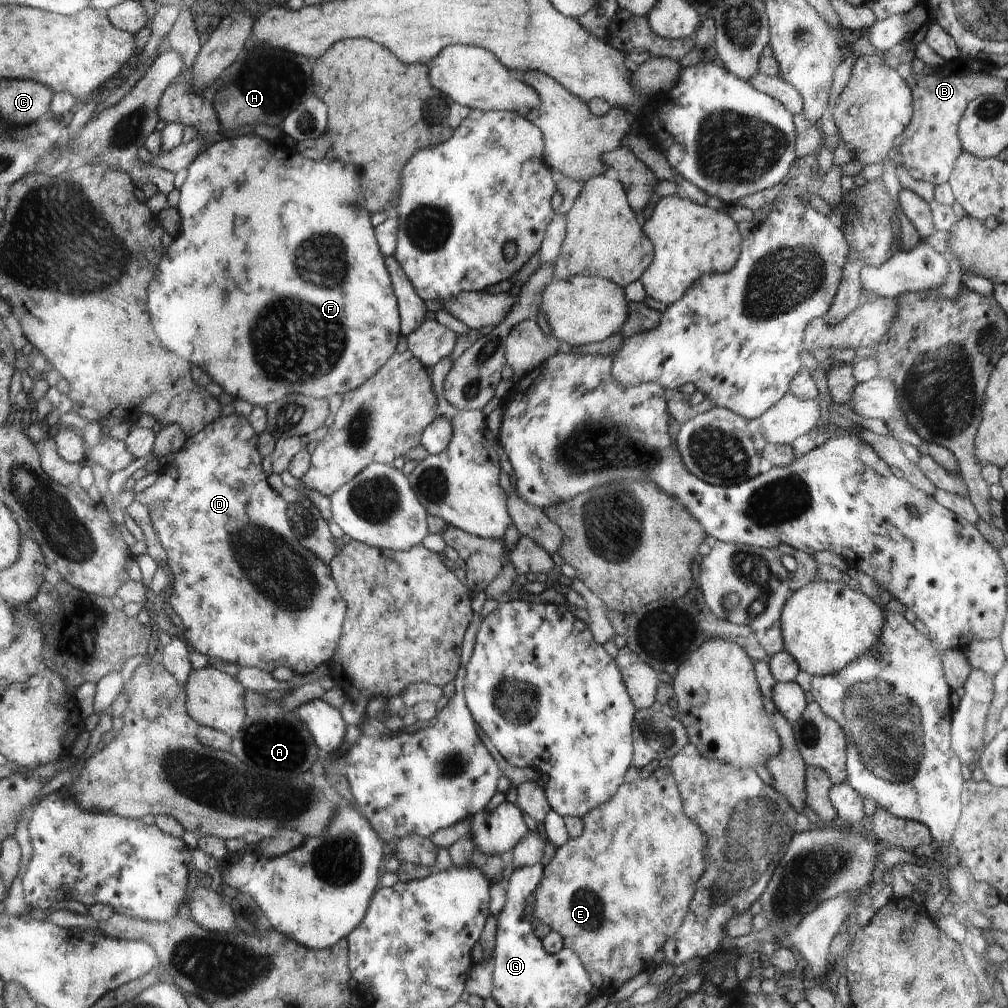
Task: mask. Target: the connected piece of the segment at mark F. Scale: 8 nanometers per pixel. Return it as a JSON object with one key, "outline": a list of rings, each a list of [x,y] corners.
{"outline":[[[256,133],[246,136],[238,136],[233,139],[222,139],[213,145],[210,145],[198,157],[198,160],[192,164],[188,170],[188,178],[186,179],[181,190],[181,199],[179,203],[179,212],[184,222],[184,230],[182,230],[182,238],[176,238],[176,244],[172,244],[170,254],[164,258],[162,262],[162,270],[158,270],[156,278],[154,278],[154,286],[150,286],[150,310],[154,314],[154,326],[158,326],[158,336],[162,338],[162,342],[166,346],[170,346],[170,350],[174,350],[176,354],[182,354],[184,358],[190,358],[190,362],[198,364],[205,368],[213,378],[214,382],[220,384],[225,388],[226,399],[242,399],[250,402],[253,405],[260,405],[261,407],[268,406],[273,402],[281,400],[284,394],[288,392],[298,392],[298,394],[306,396],[314,396],[314,398],[330,398],[334,394],[346,394],[352,392],[354,388],[364,385],[370,377],[373,377],[378,369],[386,364],[386,361],[393,356],[400,338],[400,318],[398,318],[398,306],[396,306],[396,295],[393,291],[392,281],[388,274],[388,269],[384,266],[384,258],[382,258],[382,250],[378,248],[374,238],[374,228],[370,224],[369,210],[365,209],[365,196],[360,184],[360,176],[354,170],[354,166],[350,164],[340,164],[340,162],[330,162],[330,160],[306,160],[300,154],[286,154],[282,148],[276,148],[274,144],[262,140]]]}

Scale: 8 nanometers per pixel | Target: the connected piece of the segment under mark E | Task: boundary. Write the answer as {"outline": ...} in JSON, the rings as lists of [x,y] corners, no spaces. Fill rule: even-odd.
{"outline":[[[668,767],[658,768],[648,778],[639,778],[637,781],[622,785],[612,798],[602,803],[602,806],[593,808],[582,819],[582,834],[576,839],[570,838],[565,845],[557,848],[550,862],[544,865],[544,877],[538,883],[538,890],[535,891],[535,911],[533,914],[540,922],[548,924],[552,931],[556,931],[562,936],[564,947],[577,951],[581,961],[590,972],[592,981],[596,984],[597,992],[599,992],[602,984],[612,984],[614,988],[619,988],[624,982],[632,980],[638,972],[644,971],[644,964],[648,965],[648,961],[653,960],[654,954],[662,946],[665,946],[666,941],[681,928],[682,923],[685,921],[686,913],[689,911],[690,901],[696,892],[697,882],[704,876],[705,870],[709,865],[709,858],[706,856],[708,838],[696,826],[696,821],[694,819],[690,820],[689,815],[685,813],[680,788],[677,786],[677,781]]]}

